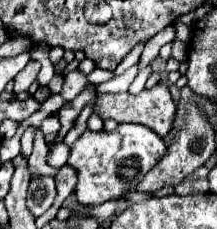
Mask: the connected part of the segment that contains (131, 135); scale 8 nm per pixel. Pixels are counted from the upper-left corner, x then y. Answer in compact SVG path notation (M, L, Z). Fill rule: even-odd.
M118 124L114 132L86 130L72 146L68 164L78 170L76 198L84 206L100 206L106 200L118 198L130 188L138 186L144 174L154 168L166 152L166 142L142 124Z

